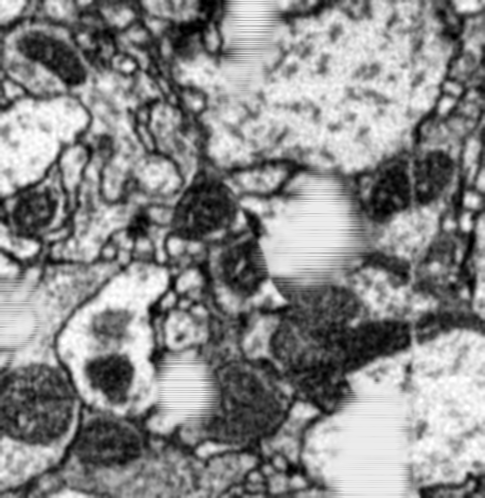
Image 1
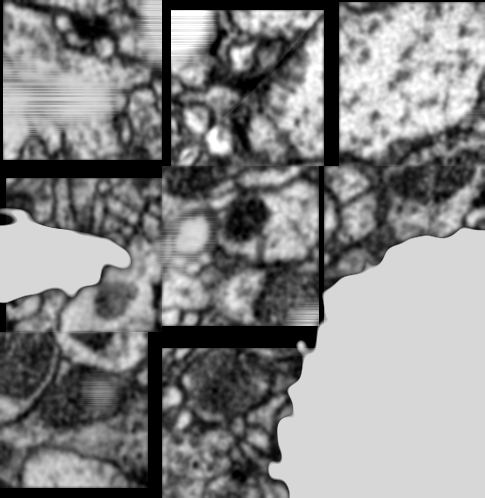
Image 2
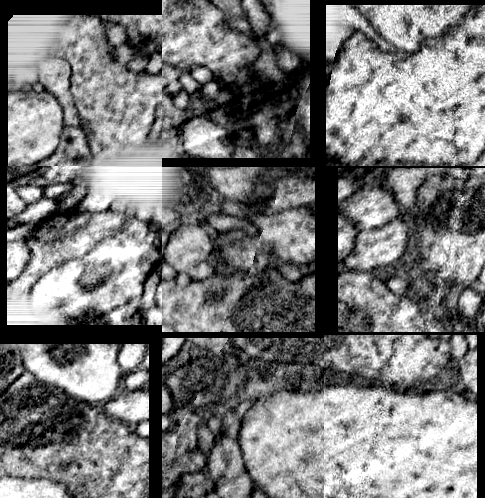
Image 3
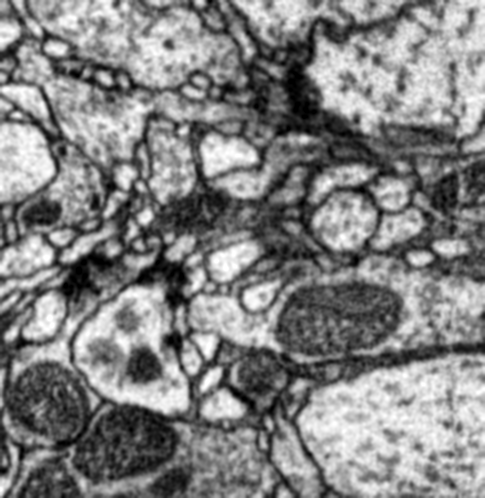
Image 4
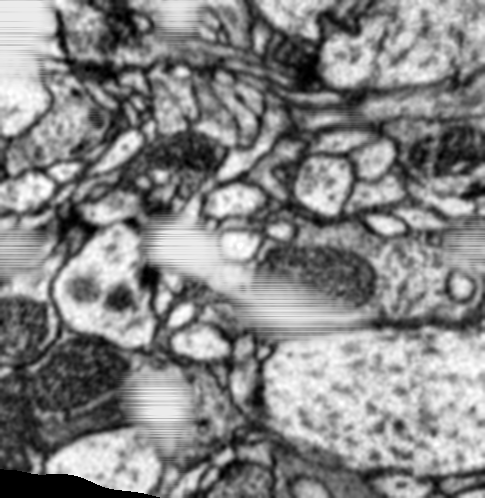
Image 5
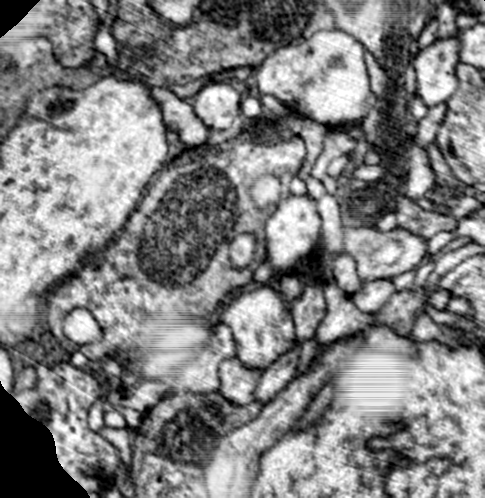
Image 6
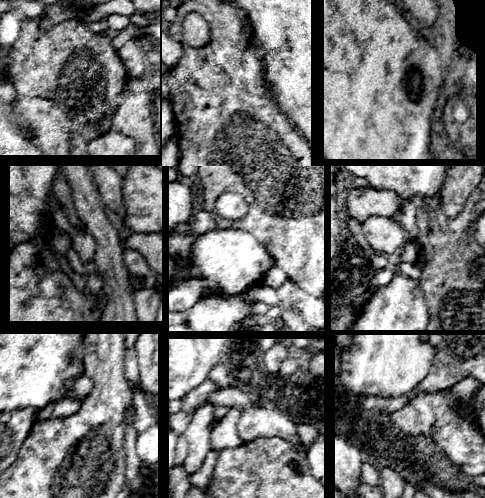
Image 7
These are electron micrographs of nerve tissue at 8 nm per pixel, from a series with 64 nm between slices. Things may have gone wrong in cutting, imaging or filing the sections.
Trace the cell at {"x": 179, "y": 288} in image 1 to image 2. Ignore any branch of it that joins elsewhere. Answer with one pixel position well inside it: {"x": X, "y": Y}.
{"x": 195, "y": 233}

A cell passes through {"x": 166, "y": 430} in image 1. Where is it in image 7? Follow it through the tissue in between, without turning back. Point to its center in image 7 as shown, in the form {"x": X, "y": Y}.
{"x": 383, "y": 233}

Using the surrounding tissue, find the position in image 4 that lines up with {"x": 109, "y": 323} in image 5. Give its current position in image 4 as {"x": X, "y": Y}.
{"x": 143, "y": 391}

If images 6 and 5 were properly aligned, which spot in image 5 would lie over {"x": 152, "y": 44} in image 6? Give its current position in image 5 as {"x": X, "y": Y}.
{"x": 203, "y": 422}

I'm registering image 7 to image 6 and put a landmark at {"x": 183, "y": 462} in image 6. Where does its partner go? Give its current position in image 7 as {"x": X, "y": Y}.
{"x": 59, "y": 78}

